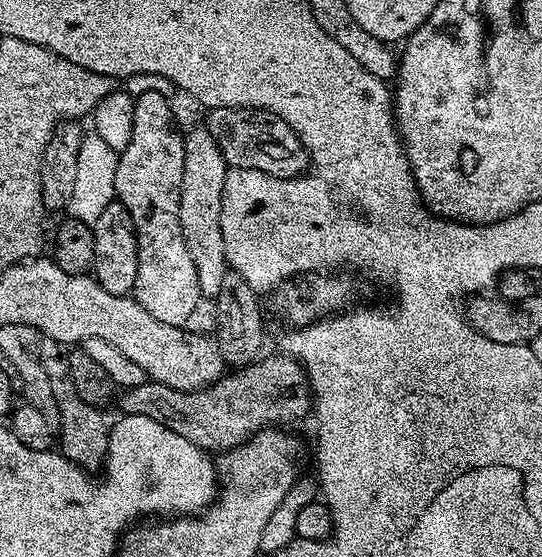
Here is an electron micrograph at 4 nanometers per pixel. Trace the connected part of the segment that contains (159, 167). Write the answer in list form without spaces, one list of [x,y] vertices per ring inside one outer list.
[[[146,93],[133,97],[134,113],[132,121],[132,138],[127,148],[118,153],[116,166],[116,186],[114,194],[117,203],[128,210],[134,223],[138,239],[138,273],[132,293],[135,300],[152,318],[168,322],[168,326],[181,328],[189,325],[190,315],[198,308],[200,293],[196,282],[196,266],[192,266],[192,254],[184,242],[180,230],[180,186],[184,182],[184,143],[183,133],[178,133],[174,125],[174,112],[170,109],[168,96],[164,93]]]

